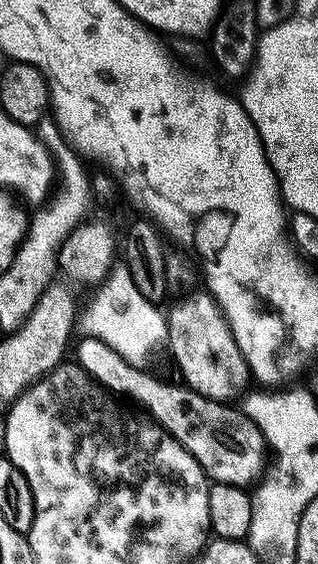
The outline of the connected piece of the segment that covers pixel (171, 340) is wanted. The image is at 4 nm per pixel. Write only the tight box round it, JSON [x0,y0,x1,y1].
[166,293,250,404]

